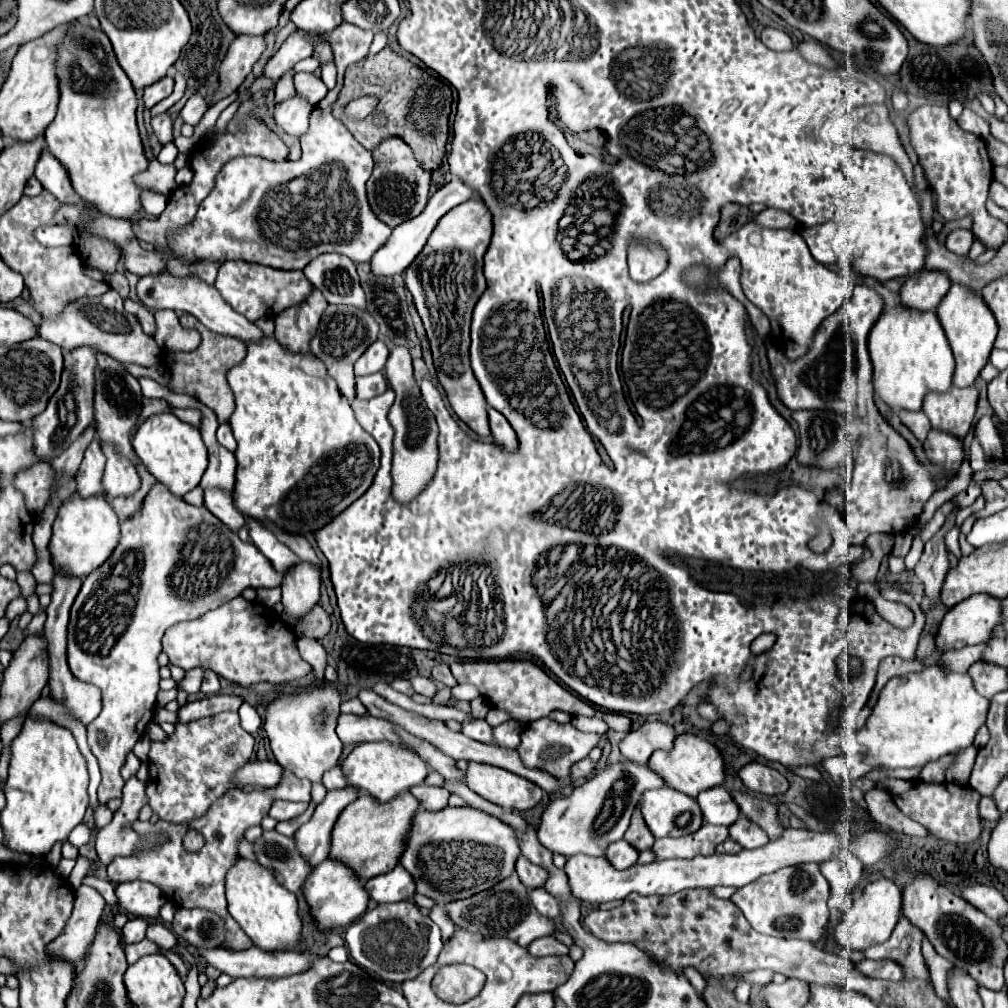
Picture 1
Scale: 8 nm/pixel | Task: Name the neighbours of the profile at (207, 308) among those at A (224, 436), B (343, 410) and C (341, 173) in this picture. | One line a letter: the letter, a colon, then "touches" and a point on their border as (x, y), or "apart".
A: apart
B: touches (255, 342)
C: touches (153, 274)

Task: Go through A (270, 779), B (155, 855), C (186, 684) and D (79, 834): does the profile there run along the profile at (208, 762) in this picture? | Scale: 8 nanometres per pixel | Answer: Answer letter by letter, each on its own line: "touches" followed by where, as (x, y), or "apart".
A: touches (237, 770)
B: touches (200, 815)
C: apart
D: apart

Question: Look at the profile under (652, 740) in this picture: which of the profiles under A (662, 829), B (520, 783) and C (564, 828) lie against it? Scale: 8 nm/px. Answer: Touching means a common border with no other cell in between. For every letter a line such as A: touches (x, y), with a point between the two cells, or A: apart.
A: apart
B: apart
C: touches (635, 762)

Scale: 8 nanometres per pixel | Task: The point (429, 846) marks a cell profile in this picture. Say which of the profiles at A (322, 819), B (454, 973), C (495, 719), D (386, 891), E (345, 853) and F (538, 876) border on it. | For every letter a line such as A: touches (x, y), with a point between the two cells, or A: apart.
A: apart
B: apart
C: apart
D: touches (409, 875)
E: touches (408, 835)
F: touches (515, 862)

